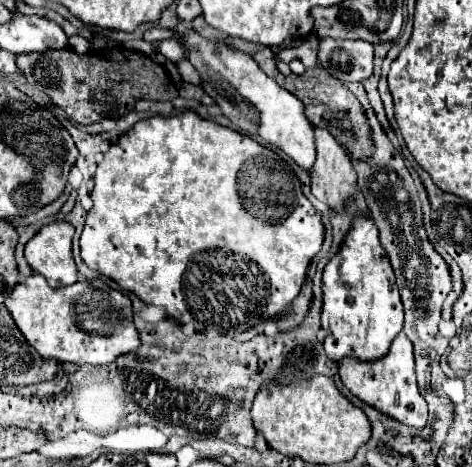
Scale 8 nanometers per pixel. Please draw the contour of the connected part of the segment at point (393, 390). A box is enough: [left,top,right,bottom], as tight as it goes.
[340,333,428,429]

